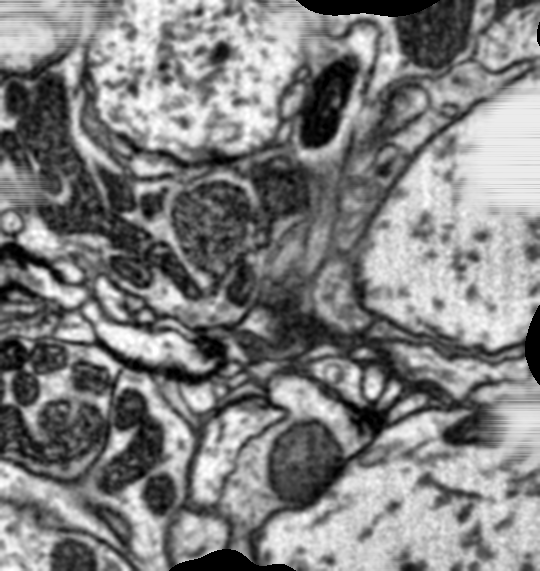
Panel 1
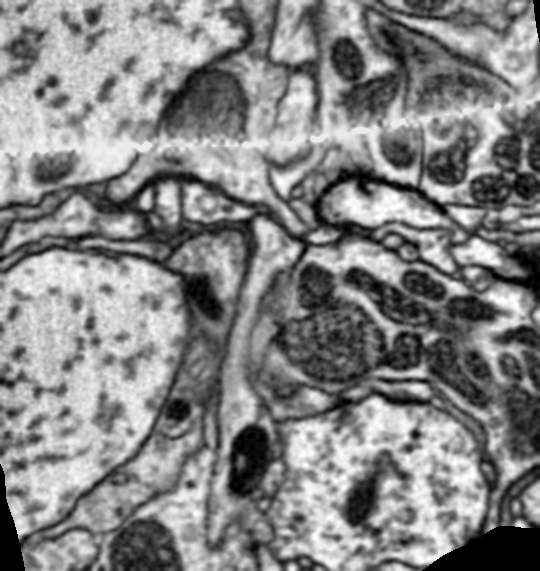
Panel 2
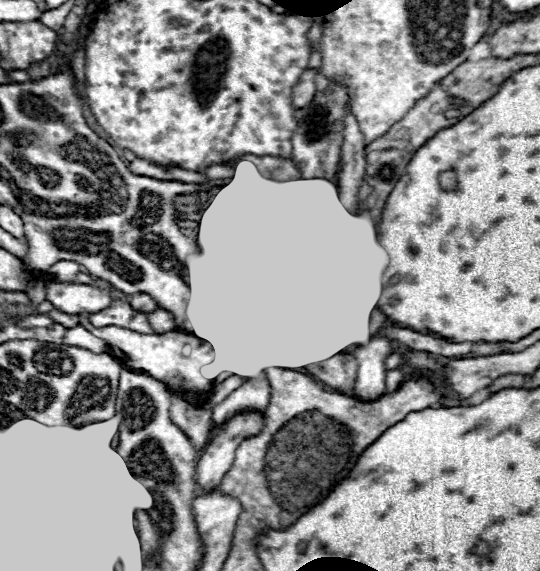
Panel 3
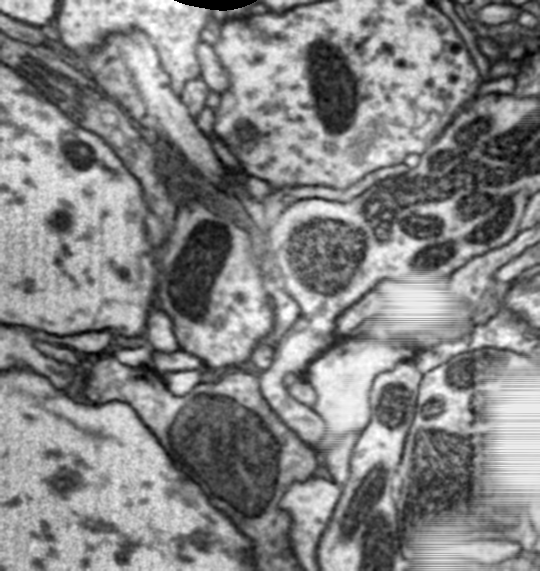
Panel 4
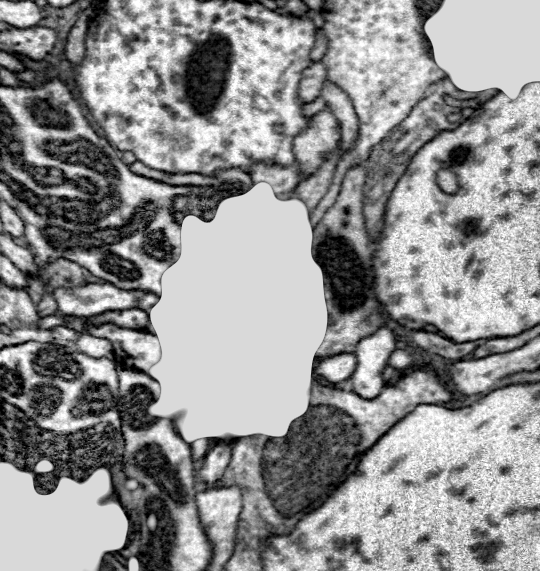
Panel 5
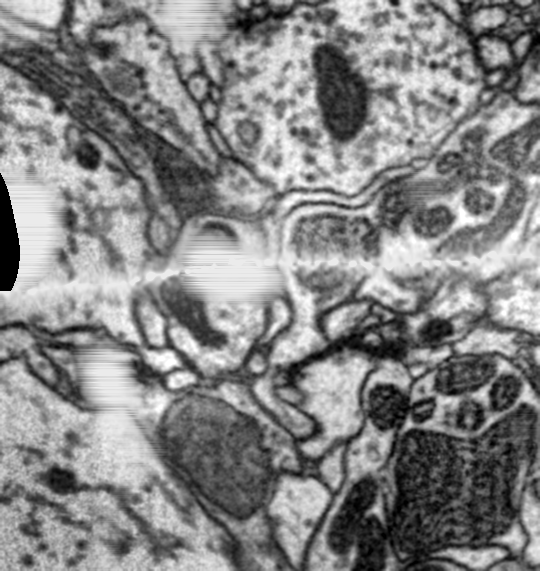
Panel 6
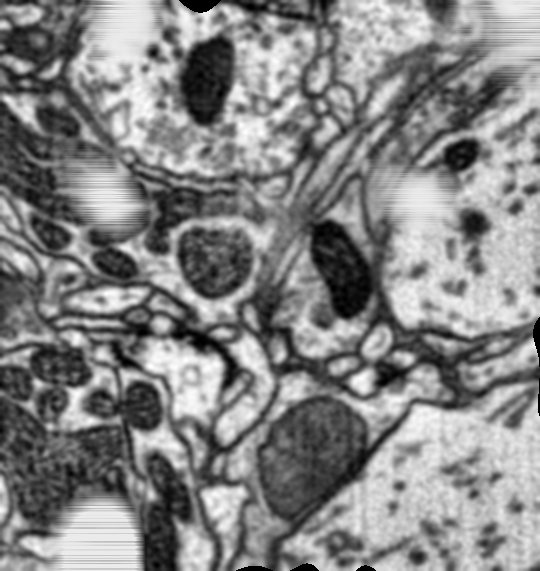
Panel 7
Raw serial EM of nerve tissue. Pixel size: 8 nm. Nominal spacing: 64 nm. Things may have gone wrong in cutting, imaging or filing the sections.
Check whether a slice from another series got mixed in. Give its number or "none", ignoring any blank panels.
none

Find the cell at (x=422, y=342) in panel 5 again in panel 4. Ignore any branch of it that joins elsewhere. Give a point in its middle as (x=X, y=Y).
(x=91, y=343)

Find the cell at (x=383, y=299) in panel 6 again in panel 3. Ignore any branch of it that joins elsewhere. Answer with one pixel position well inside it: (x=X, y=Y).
(x=76, y=299)

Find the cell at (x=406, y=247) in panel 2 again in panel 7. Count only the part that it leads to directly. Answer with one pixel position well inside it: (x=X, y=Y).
(x=160, y=303)

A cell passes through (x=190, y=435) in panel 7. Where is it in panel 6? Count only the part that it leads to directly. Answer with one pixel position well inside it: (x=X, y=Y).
(x=330, y=471)

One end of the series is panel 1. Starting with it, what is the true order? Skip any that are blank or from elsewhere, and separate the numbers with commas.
1, 2, 3, 5, 7, 4, 6

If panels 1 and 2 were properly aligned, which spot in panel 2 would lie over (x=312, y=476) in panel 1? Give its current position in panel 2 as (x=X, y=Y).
(x=198, y=102)

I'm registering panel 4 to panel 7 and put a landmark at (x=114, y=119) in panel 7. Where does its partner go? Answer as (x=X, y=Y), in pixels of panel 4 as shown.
(x=425, y=119)

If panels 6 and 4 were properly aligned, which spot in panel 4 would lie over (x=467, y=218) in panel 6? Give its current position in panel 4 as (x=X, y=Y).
(x=460, y=218)

